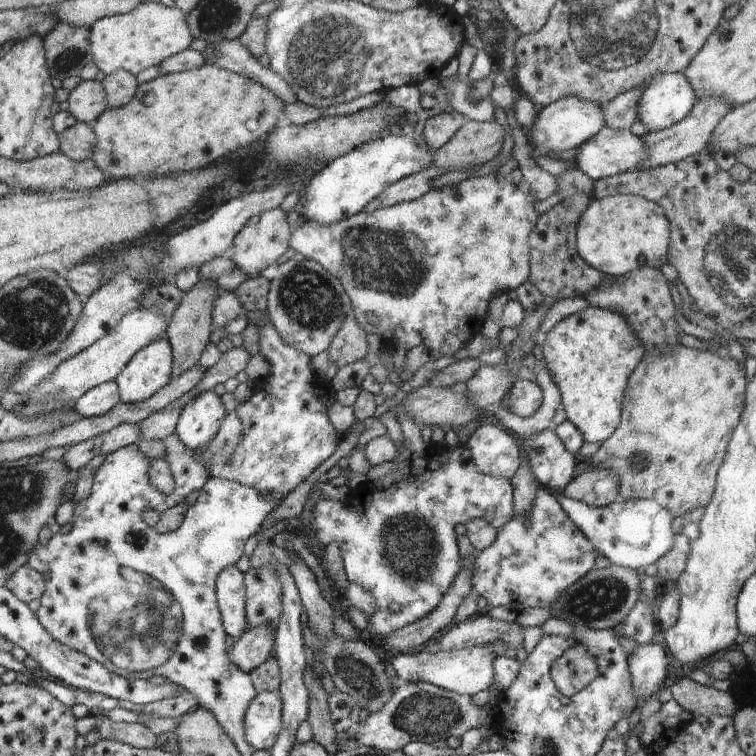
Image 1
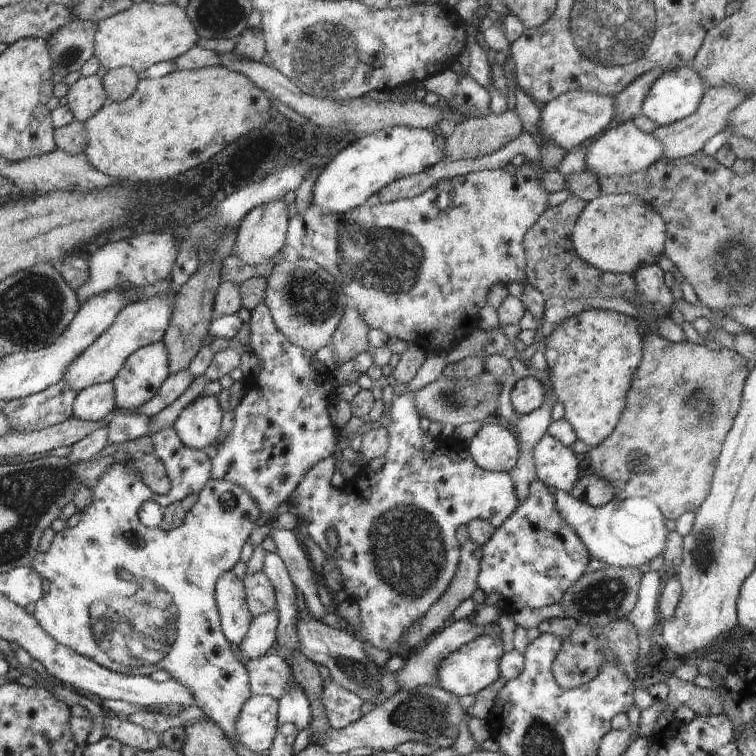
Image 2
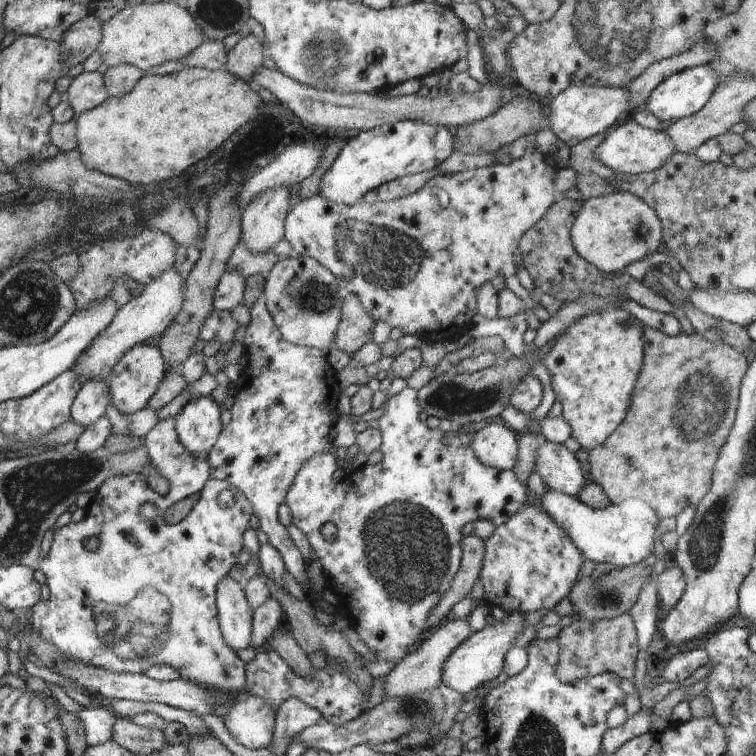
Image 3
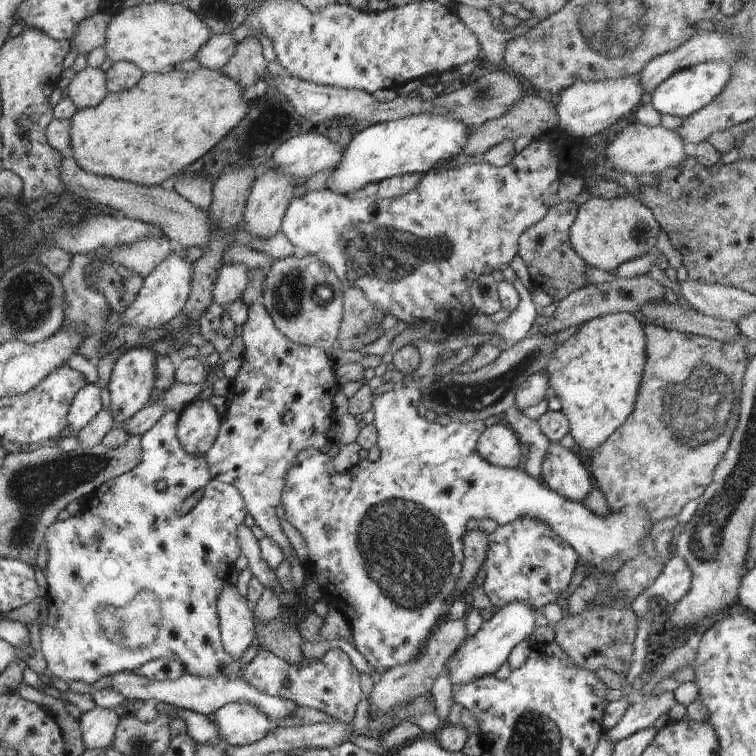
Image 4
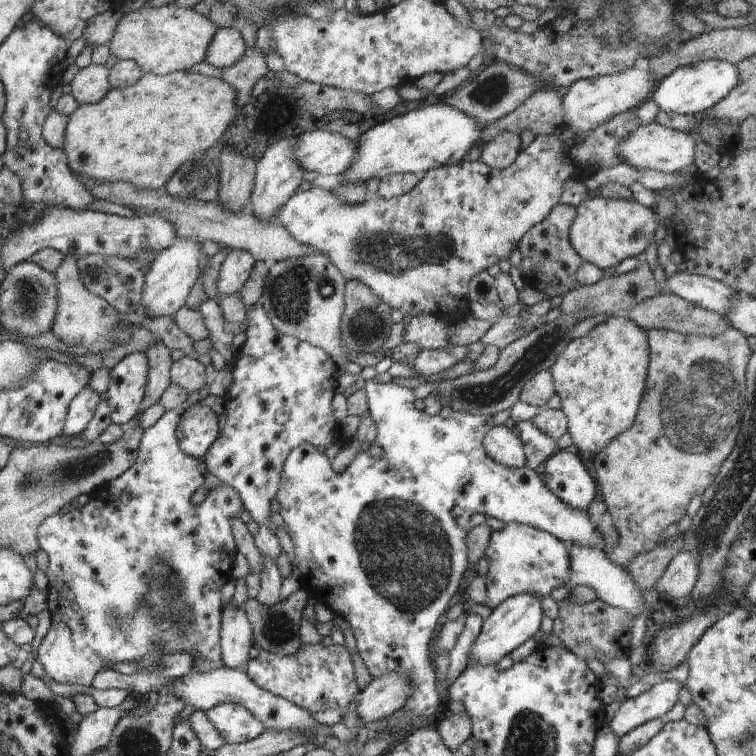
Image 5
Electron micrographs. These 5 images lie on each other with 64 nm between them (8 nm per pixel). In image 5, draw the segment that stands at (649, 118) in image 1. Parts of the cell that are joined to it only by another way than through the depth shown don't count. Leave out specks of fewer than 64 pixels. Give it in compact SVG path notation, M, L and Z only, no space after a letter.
M707 60L699 62L693 66L683 66L671 72L667 78L663 78L653 90L651 90L651 100L657 104L659 112L673 112L679 116L695 116L703 114L721 98L725 98L735 84L739 82L739 72L735 64L731 62L719 62L719 60Z

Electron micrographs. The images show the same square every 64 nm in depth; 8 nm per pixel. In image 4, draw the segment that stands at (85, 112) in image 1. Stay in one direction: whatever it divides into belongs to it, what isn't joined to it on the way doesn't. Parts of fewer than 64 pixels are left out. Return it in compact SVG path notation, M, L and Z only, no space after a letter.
M85 68L85 70L77 72L73 76L73 80L69 82L67 94L69 94L69 100L73 102L73 106L77 108L77 112L99 106L103 102L103 98L107 96L105 72L101 72L99 68Z

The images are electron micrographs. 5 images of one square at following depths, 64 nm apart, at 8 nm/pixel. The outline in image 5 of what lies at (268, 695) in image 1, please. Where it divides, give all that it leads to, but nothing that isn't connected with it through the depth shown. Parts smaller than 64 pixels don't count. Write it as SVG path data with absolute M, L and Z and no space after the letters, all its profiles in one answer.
M219 704L205 712L225 744L245 744L263 734L265 726L249 710L237 704Z

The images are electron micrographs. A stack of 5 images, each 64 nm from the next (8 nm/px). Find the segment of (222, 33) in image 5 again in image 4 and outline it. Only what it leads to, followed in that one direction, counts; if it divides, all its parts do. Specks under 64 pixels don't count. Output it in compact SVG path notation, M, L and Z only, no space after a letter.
M231 34L211 36L211 38L201 46L201 50L195 54L193 60L195 60L201 68L219 72L219 70L229 62L229 58L235 54L235 46L237 46L237 44L235 44L229 36L231 36Z

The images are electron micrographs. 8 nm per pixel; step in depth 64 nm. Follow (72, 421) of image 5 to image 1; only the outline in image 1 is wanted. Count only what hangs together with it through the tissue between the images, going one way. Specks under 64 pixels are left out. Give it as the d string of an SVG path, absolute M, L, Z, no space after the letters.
M107 382L87 390L81 398L75 400L75 404L71 404L71 408L79 414L79 418L99 418L117 404L119 404L119 390L115 382Z

